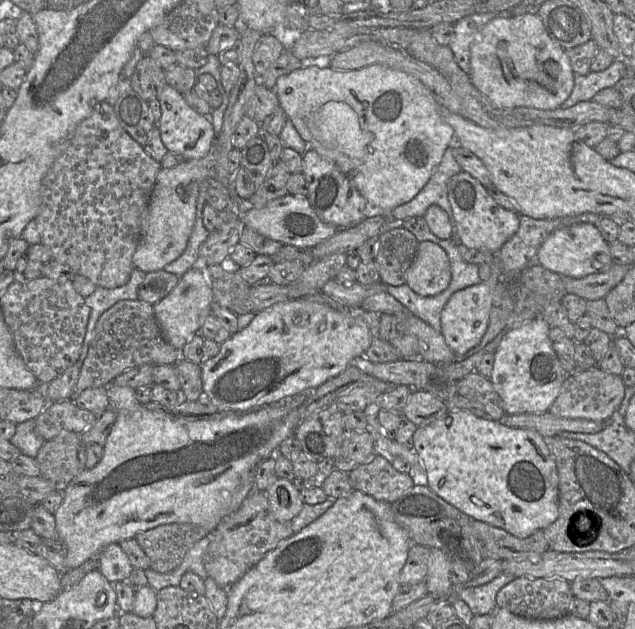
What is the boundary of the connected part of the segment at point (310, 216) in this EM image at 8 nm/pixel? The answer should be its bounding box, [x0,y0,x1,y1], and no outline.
[243,194,340,248]

